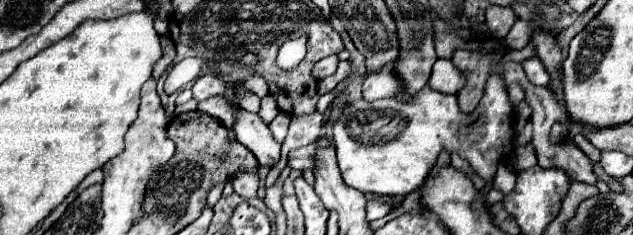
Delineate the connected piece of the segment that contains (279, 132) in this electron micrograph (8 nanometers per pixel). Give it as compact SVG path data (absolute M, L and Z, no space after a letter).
M278 115L272 123L270 123L270 129L272 129L272 133L274 133L274 139L276 141L284 141L284 137L286 137L286 133L288 133L288 125L290 125L290 115Z

